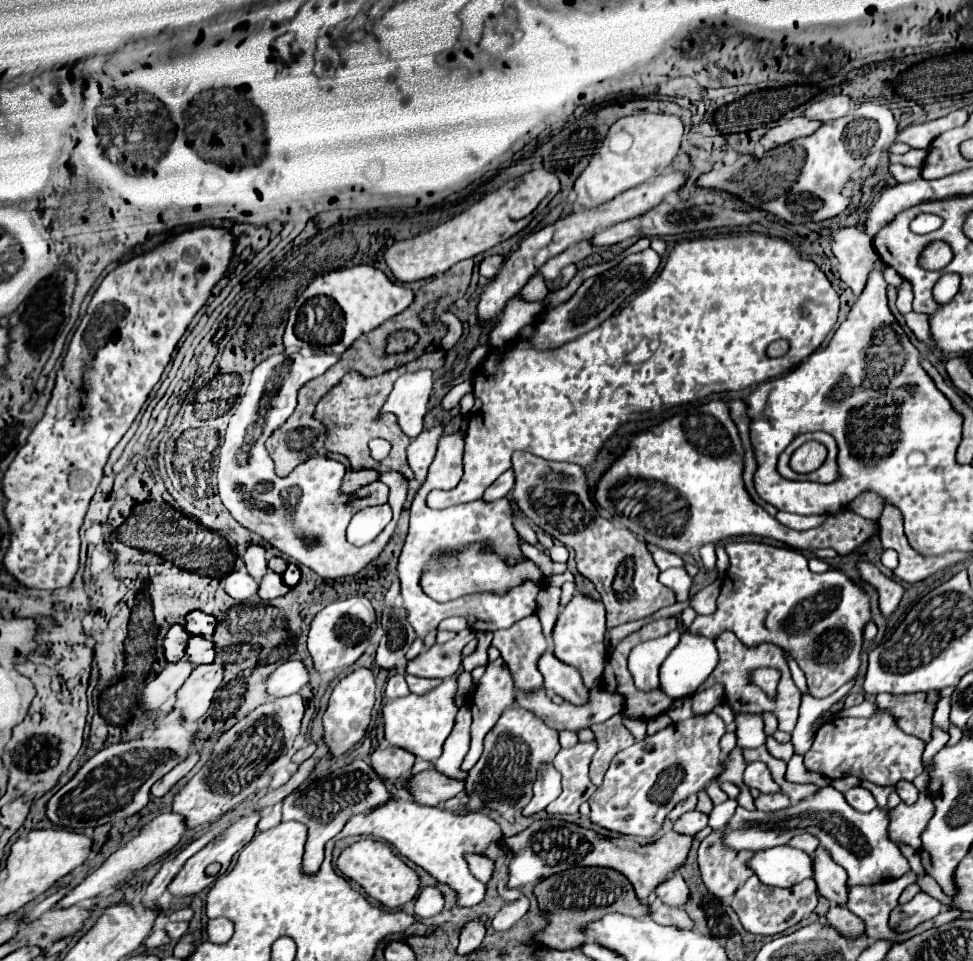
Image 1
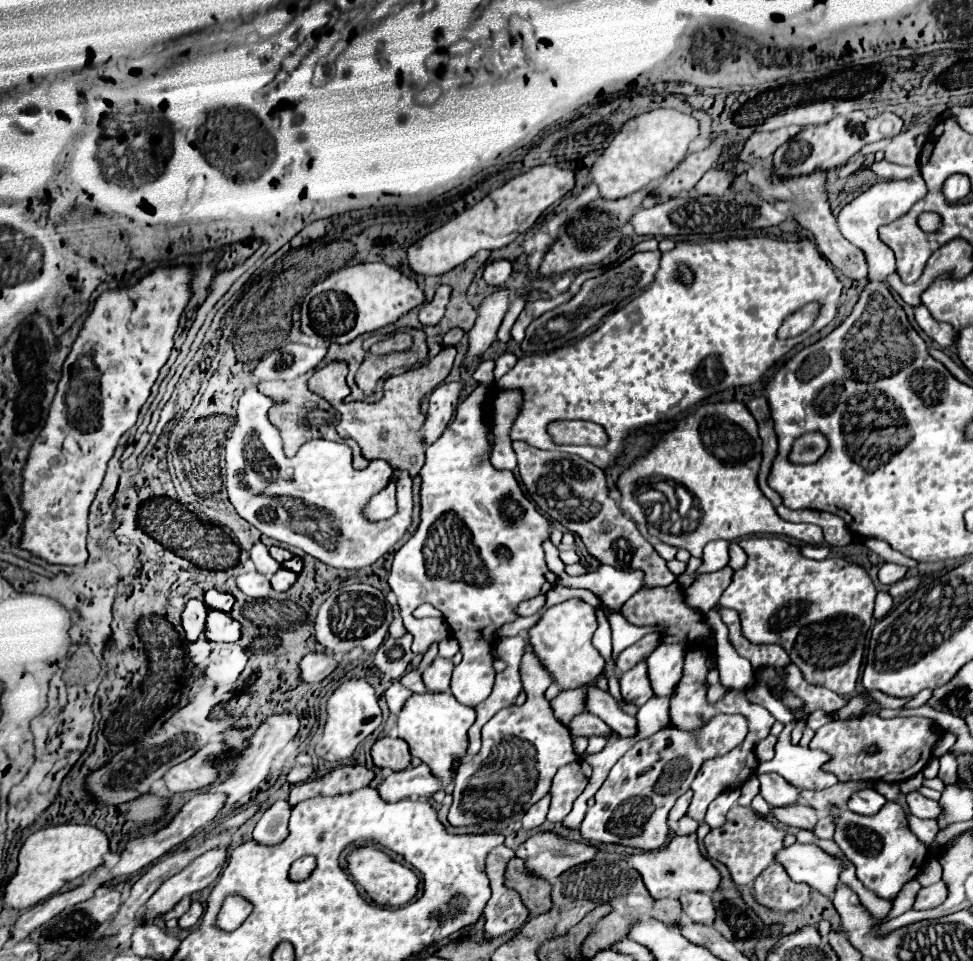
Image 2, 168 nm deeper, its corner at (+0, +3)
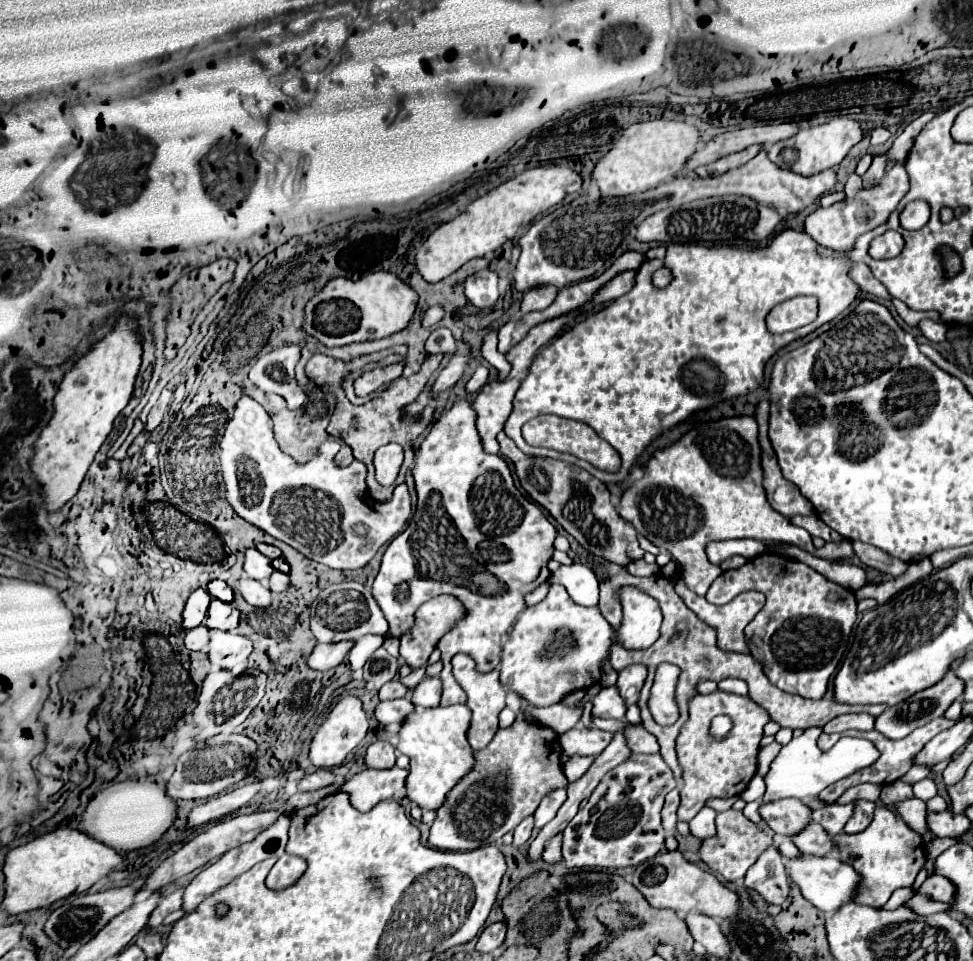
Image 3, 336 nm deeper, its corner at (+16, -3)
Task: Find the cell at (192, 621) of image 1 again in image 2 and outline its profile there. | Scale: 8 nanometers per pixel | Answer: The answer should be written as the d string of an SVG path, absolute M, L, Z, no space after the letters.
M212 588L212 590L208 590L208 592L206 592L204 602L206 602L206 606L208 606L210 610L212 610L212 608L216 608L216 610L230 612L230 610L232 610L232 606L234 606L234 602L236 602L236 598L234 598L230 592L222 592L222 590Z

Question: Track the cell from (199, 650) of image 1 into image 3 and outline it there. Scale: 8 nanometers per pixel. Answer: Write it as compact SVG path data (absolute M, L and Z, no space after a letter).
M212 600L210 602L210 608L208 608L208 614L204 618L204 626L208 630L222 630L222 632L230 632L238 626L238 618L240 618L240 612L236 608L232 608L230 604L226 602L220 602L220 600Z

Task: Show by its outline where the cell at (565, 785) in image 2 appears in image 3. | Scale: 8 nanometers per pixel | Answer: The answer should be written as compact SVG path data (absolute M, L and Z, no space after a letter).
M556 788L556 790L548 792L534 812L534 818L536 818L534 826L540 830L544 824L548 824L556 816L556 812L564 804L564 800L566 800L566 788Z

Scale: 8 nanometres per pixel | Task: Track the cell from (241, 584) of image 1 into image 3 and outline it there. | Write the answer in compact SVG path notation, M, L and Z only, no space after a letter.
M242 580L239 591L243 598L254 607L265 608L270 605L270 590L256 580Z

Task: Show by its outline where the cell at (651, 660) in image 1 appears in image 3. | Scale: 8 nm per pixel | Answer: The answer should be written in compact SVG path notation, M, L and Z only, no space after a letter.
M602 688L596 696L594 696L594 708L592 708L594 716L600 718L616 718L622 720L626 714L626 702L620 696L618 688Z

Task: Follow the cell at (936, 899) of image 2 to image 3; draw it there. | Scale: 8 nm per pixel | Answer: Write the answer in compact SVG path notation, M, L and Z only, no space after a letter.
M934 874L920 886L918 894L930 896L936 902L950 902L952 900L952 884L946 878L940 878L938 874Z

